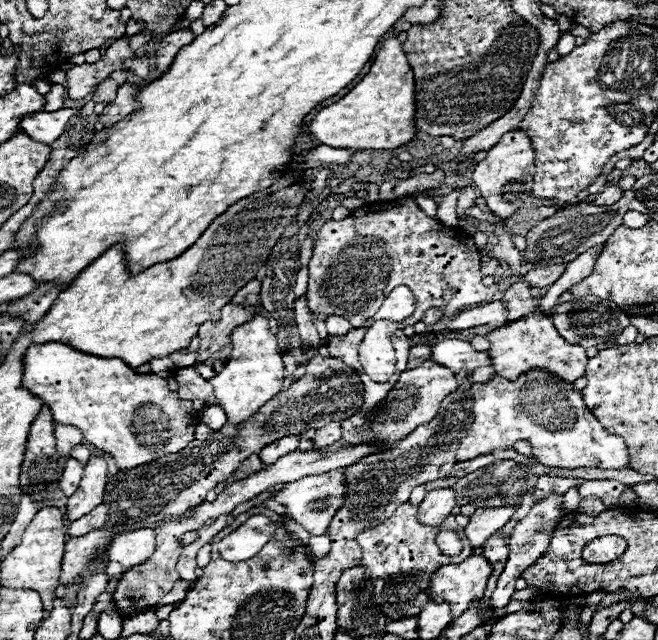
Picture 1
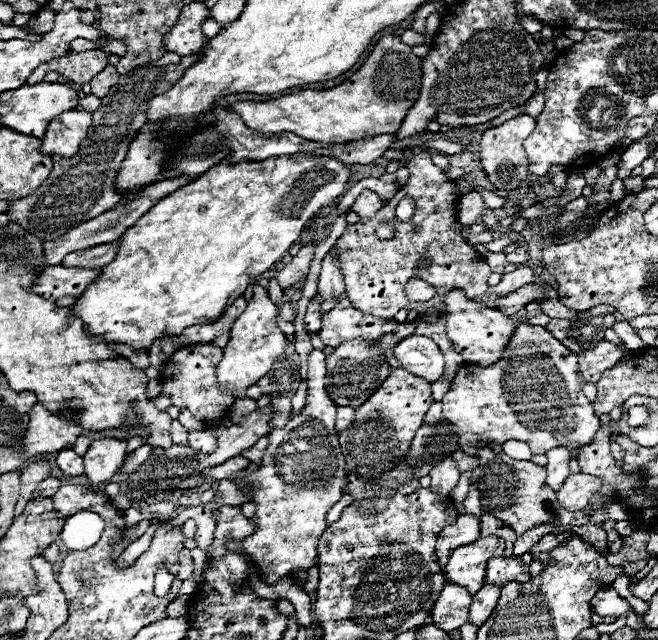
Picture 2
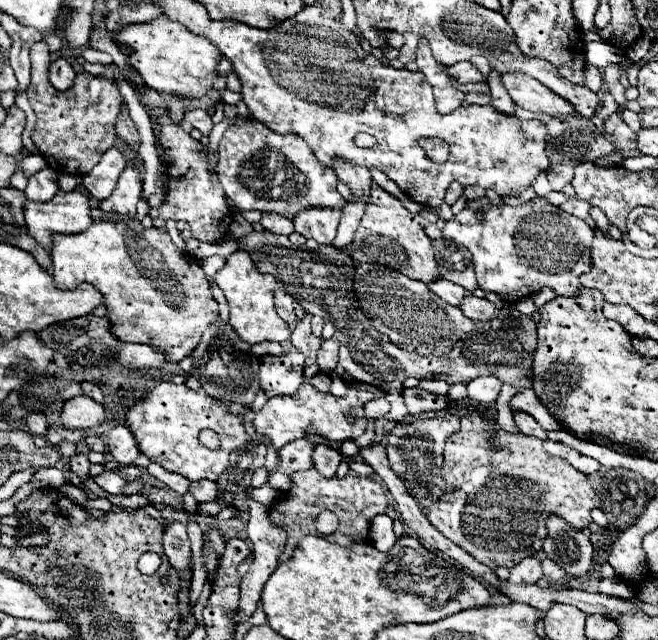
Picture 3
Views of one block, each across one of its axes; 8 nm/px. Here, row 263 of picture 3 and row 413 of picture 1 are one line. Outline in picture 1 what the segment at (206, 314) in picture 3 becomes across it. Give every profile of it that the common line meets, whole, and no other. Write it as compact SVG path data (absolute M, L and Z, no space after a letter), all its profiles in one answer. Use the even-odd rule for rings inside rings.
M46 342L42 346L28 346L28 350L24 352L24 374L22 374L22 388L30 390L32 394L36 394L38 398L42 398L46 402L46 406L50 406L52 410L52 416L54 416L54 422L58 424L64 424L64 426L76 426L82 430L84 434L84 440L94 444L96 448L104 450L104 452L110 452L114 458L116 458L116 464L120 470L130 470L130 468L136 468L140 464L146 464L150 460L156 460L164 454L174 454L174 452L180 452L186 444L190 444L194 440L194 430L196 430L196 424L198 424L198 410L192 408L192 402L186 402L186 400L180 400L176 392L168 390L168 382L156 374L138 374L134 372L128 364L124 364L120 358L100 358L100 356L92 356L92 354L84 354L80 350L74 350L72 346L66 346L62 342Z

